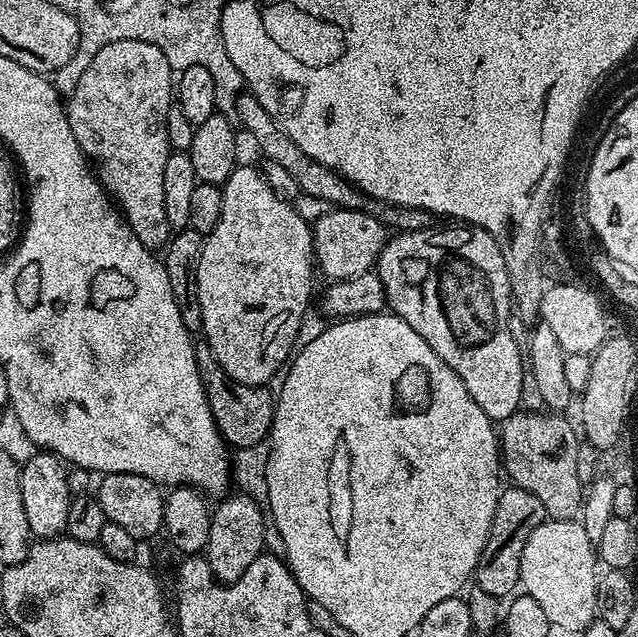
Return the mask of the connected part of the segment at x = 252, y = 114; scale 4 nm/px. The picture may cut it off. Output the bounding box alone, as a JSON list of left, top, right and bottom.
[236,93,436,233]

